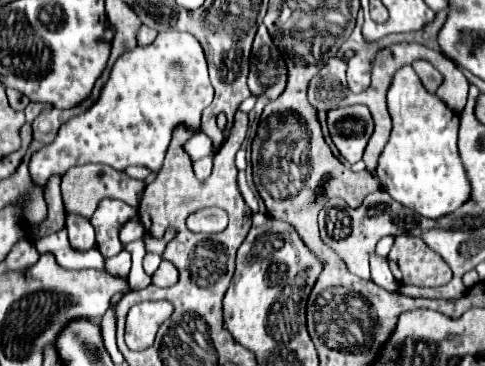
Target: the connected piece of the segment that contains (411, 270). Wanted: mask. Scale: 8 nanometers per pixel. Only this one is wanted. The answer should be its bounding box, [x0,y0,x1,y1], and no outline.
[388,236,452,286]

